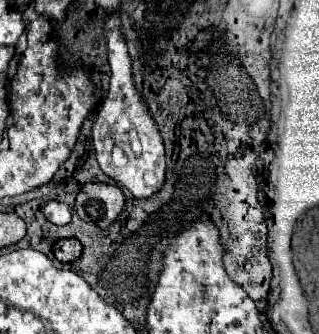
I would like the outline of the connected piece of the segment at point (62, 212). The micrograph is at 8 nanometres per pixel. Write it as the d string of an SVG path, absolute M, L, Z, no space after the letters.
M48 201L46 207L44 207L44 215L46 215L46 219L48 219L50 223L54 223L54 225L66 225L66 223L70 223L72 211L70 211L70 207L68 207L66 203L62 203L62 201Z

